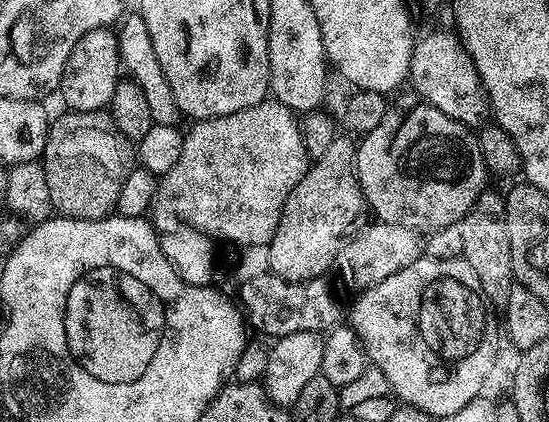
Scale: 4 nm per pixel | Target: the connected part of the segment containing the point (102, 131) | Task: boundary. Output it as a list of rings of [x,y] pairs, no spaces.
[[[64,110],[64,115],[59,115],[50,120],[47,128],[47,140],[45,141],[45,149],[41,156],[41,162],[45,169],[45,181],[49,185],[49,197],[51,198],[51,206],[60,216],[68,219],[106,219],[108,215],[115,211],[117,205],[117,193],[121,193],[121,185],[125,182],[125,177],[129,177],[129,173],[137,166],[137,147],[132,140],[125,137],[125,133],[121,133],[121,129],[117,129],[117,125],[110,117],[106,110],[101,111],[72,111]]]

